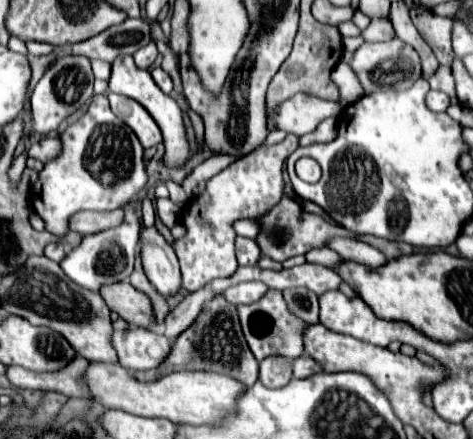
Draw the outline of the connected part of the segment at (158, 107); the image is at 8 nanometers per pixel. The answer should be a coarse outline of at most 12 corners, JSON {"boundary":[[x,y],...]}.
{"boundary":[[117,57],[109,89],[141,103],[165,141],[165,163],[189,155],[183,113],[133,57]]}

